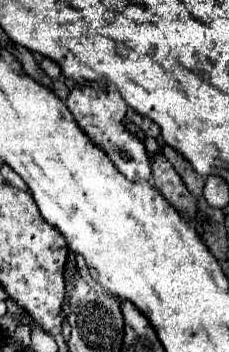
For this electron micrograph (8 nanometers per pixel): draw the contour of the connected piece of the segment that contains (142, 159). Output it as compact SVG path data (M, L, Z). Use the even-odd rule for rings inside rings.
M75 86L71 88L71 94L67 98L67 106L71 114L75 116L77 124L87 132L87 136L105 150L109 160L115 164L115 168L127 178L127 180L149 180L151 178L151 160L145 152L143 142L133 136L123 120L127 114L127 102L121 98L117 90L97 90L93 86Z

